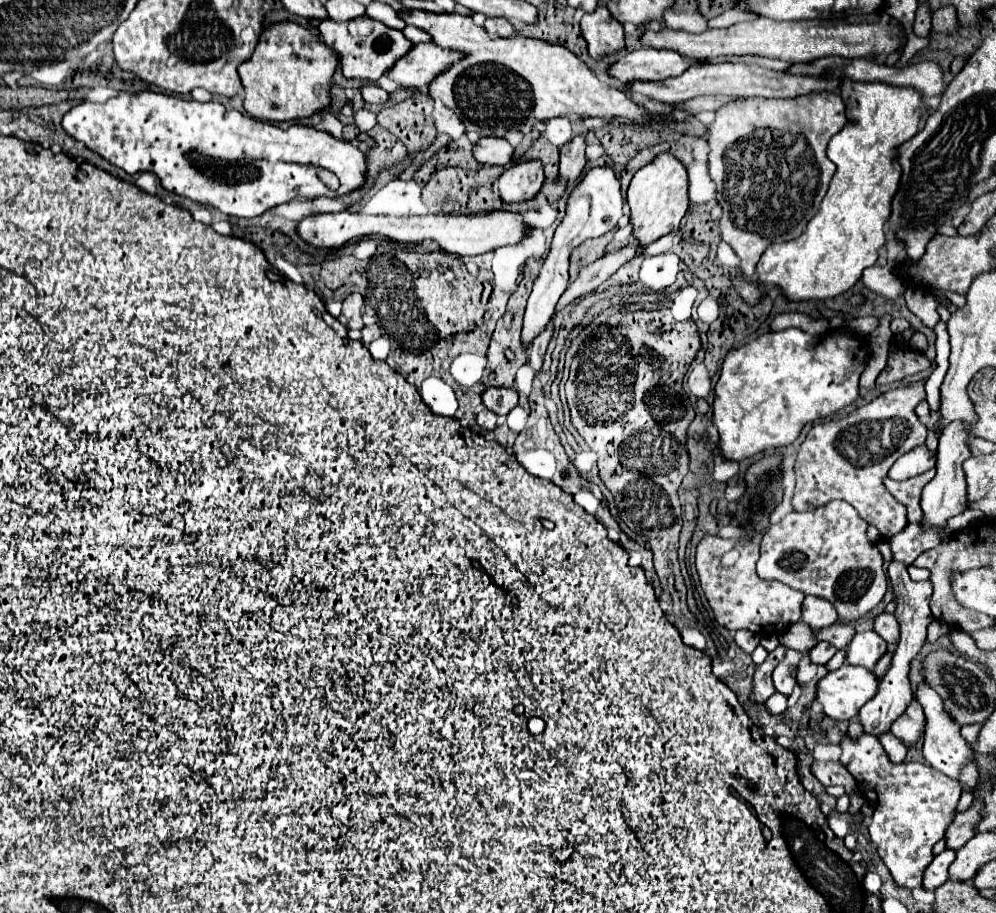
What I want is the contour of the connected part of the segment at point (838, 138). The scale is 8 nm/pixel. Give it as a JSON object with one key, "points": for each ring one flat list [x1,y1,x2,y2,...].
{"points":[[843,79,841,99,845,103,847,125,837,135,833,135,827,147,827,157,837,165,837,173,829,185,827,195,823,197,819,213,813,217,813,221,807,223,805,231,797,239,781,245,769,245,757,263,759,279,767,285,779,285,785,297,793,301,801,299,821,301,827,297,837,297,849,291,861,279,863,269,875,265,879,249,885,245,883,225,891,215,891,201,901,181,901,165,897,159,897,149,903,143,907,143,913,135,917,135,917,131,921,129,921,115,927,111,921,91,913,87,887,85,881,81,865,83,865,81]]}

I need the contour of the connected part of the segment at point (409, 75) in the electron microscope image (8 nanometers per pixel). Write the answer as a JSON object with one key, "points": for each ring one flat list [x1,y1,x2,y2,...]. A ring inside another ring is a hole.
{"points":[[435,43,413,45,413,51,389,71,389,77,405,87,427,87,437,75,459,63,465,55,453,49,437,47]]}

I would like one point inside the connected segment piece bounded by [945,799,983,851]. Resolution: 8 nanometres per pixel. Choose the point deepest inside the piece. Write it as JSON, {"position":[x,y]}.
{"position":[959,832]}

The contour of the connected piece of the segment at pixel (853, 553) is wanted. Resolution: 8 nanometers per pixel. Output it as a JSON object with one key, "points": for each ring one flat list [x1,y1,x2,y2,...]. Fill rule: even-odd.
{"points":[[831,501,815,511,787,513,779,523,771,525,761,539,761,557,757,561,757,573,761,579,777,579,805,595,817,595,831,601,841,615,841,623,859,619,871,611,887,591,887,575,883,571,883,557,873,541,867,539,867,523,845,501]]}

